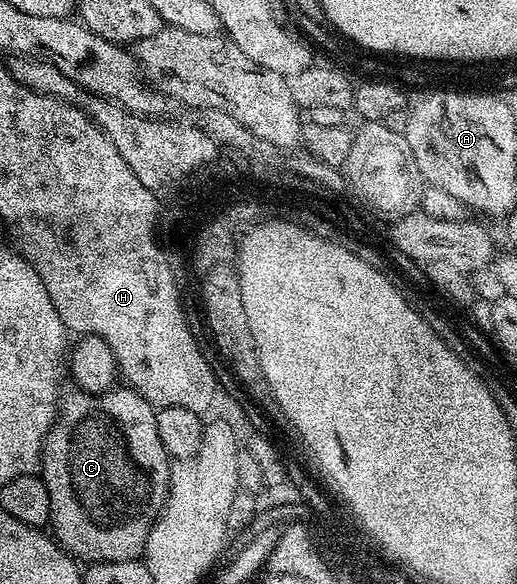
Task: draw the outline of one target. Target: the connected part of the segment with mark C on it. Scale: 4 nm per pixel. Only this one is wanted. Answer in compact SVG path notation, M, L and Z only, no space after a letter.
M121 387L104 392L73 390L67 396L65 393L57 405L50 432L42 443L40 475L48 486L49 527L55 528L53 539L71 557L90 564L139 559L146 551L146 539L154 521L161 515L166 497L170 495L172 457L160 442L155 405L133 388Z

